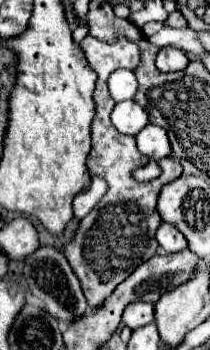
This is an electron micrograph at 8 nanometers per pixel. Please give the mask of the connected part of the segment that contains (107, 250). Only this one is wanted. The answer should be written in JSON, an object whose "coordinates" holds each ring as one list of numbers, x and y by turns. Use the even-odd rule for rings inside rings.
{"coordinates":[[87,34,81,42,81,48,87,56,89,66,97,72,97,86,93,94,97,114,93,116,93,126,91,126,93,148,91,148,87,166,91,174,105,178,105,182,109,184,109,190,103,196,103,200,81,220,75,240,65,250,65,258,69,260,73,272,77,274,81,282,87,304,91,308,97,308,101,306,101,302,105,302,105,298,109,298,109,294,113,294,113,290,121,284,121,280,125,280,137,266,141,266,141,262,149,260,155,254,159,246,155,240,155,230,161,224,161,216,155,210,157,194,167,182,181,176,181,162,169,156,159,162,159,168,161,168,159,178,149,182,139,182,133,178,133,170,147,166,149,160,137,150,133,136,125,136,117,132,115,126,111,124,109,114,115,106,115,100,109,96,107,78,113,70,121,66,127,66,127,70,135,70,141,62,141,54,137,46,133,46,131,40,121,36,117,36,117,40,109,44]]}

